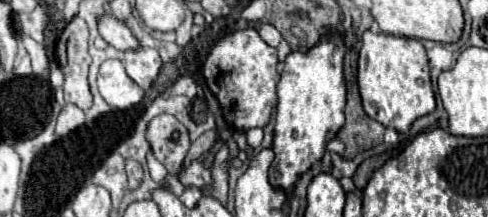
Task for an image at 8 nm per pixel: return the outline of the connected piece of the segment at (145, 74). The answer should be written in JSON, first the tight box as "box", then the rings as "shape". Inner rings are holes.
{"box":[124,47,162,91],"shape":[[[140,47],[140,51],[126,51],[124,53],[124,65],[130,79],[134,79],[144,91],[148,91],[150,83],[156,79],[162,61],[156,49]]]}

